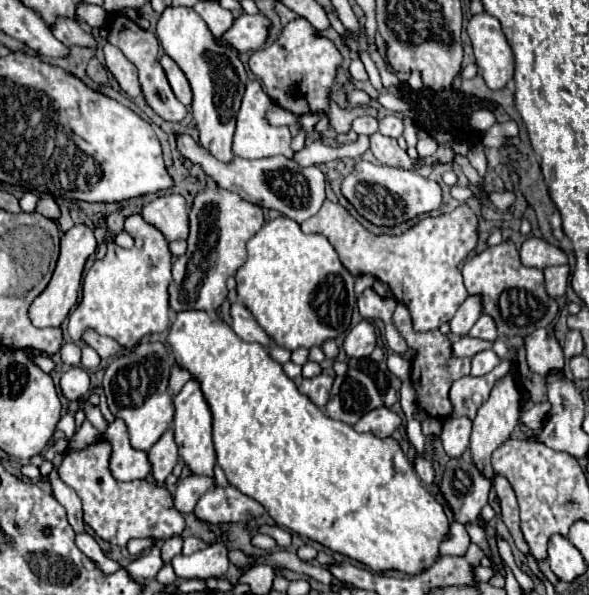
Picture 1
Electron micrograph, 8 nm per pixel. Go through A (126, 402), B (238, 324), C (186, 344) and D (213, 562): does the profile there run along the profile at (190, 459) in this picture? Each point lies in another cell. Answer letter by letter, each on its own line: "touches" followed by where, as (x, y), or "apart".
A: touches (173, 412)
B: apart
C: touches (210, 415)
D: apart

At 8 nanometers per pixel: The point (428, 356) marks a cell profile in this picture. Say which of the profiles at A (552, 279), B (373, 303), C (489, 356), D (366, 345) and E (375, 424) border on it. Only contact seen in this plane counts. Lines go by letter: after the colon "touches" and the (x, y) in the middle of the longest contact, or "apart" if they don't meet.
A: apart
B: touches (392, 315)
C: touches (470, 366)
D: apart
E: apart

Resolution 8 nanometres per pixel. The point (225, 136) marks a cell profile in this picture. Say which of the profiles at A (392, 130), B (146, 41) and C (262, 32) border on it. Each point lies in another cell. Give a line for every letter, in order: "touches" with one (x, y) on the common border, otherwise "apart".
A: apart
B: touches (158, 41)
C: touches (229, 46)

